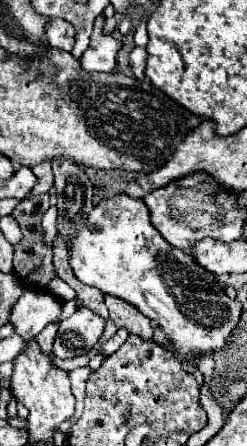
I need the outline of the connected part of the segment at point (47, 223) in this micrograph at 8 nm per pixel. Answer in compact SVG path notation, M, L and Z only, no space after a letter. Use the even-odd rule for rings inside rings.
M50 206L48 212L42 218L42 228L44 228L44 240L46 244L52 244L56 236L56 206Z

